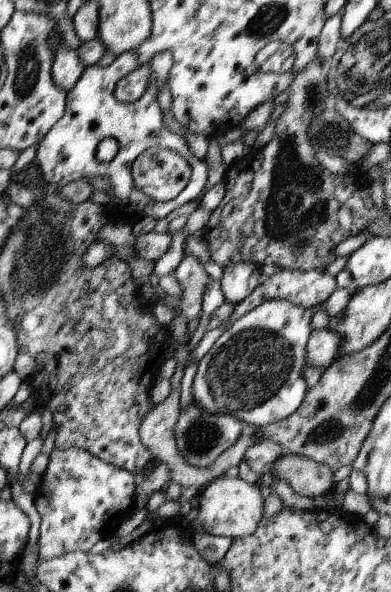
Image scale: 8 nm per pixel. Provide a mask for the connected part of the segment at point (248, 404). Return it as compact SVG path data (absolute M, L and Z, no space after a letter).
M283 299L261 303L238 318L201 358L192 396L205 412L231 415L263 428L296 412L307 396L307 344L312 310Z

